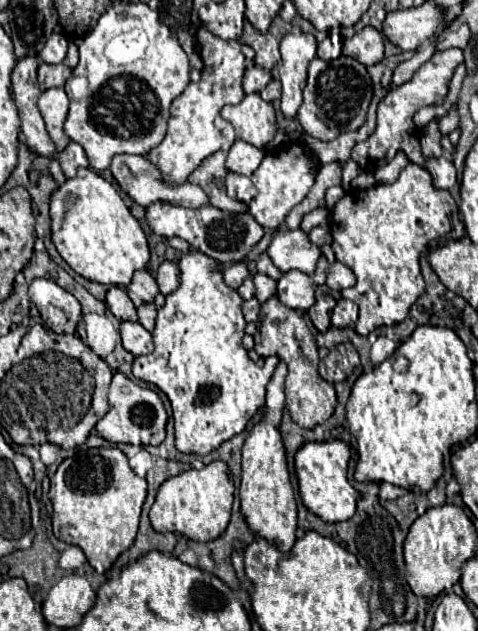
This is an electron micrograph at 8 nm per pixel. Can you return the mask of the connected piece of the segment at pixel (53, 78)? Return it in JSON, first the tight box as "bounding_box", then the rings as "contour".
{"bounding_box":[38,63,72,89],"contour":[[[40,63],[38,67],[38,81],[40,81],[40,89],[52,89],[52,87],[64,87],[66,79],[72,75],[72,69],[66,67],[64,63],[58,65],[46,65]]]}

